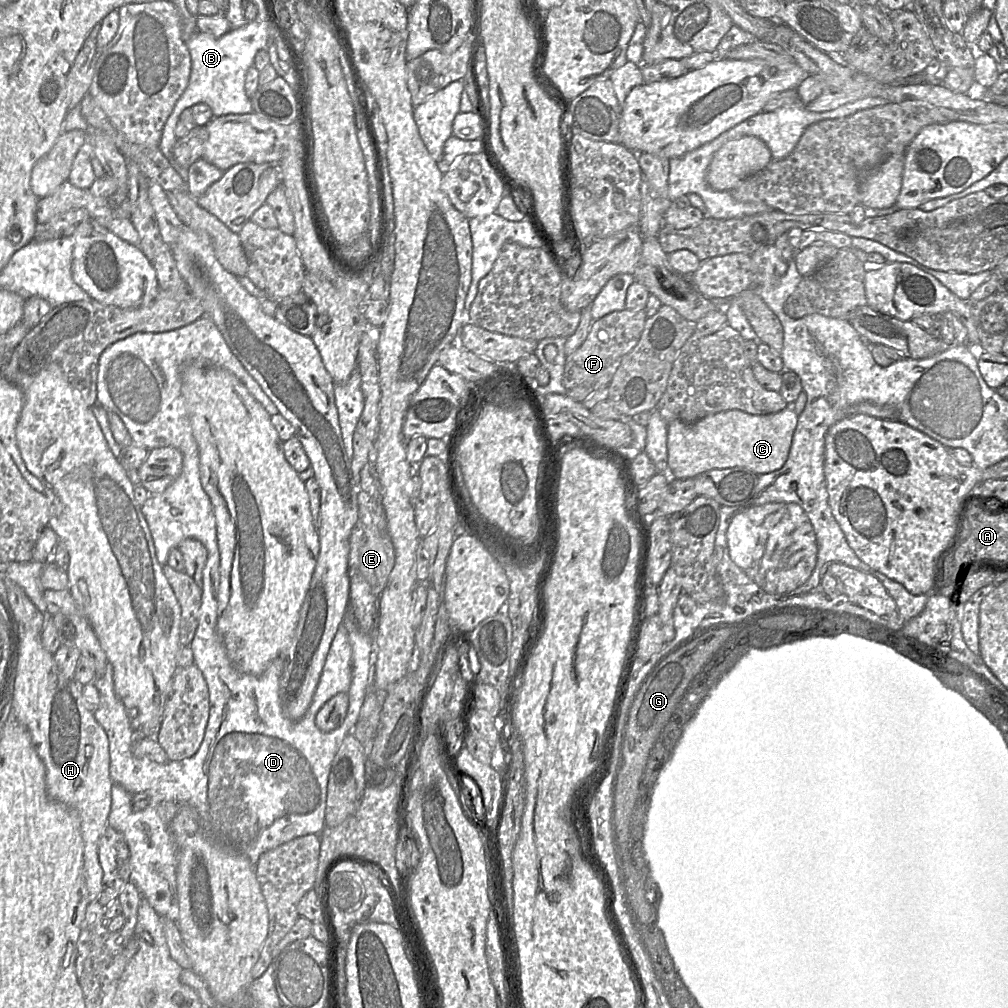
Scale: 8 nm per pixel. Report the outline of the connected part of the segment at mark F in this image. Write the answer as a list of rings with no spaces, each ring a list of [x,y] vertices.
[[[625,308],[594,320],[582,345],[571,355],[566,356],[562,377],[566,395],[575,401],[582,402],[598,389],[607,387],[618,369],[622,357],[637,345],[646,319],[645,309]]]

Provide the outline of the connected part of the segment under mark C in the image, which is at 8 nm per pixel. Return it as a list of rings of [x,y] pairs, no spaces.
[[[793,404],[766,415],[728,410],[708,415],[692,424],[673,420],[668,424],[668,474],[675,479],[693,479],[713,469],[743,467],[758,475],[777,471],[788,459],[797,423],[798,415]]]

